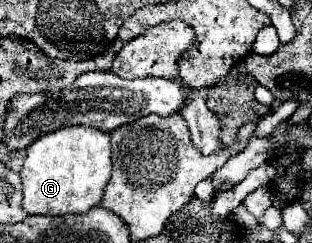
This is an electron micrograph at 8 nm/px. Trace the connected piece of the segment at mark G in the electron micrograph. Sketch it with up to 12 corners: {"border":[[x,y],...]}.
{"border":[[66,126],[28,146],[24,210],[100,204],[110,134]]}

